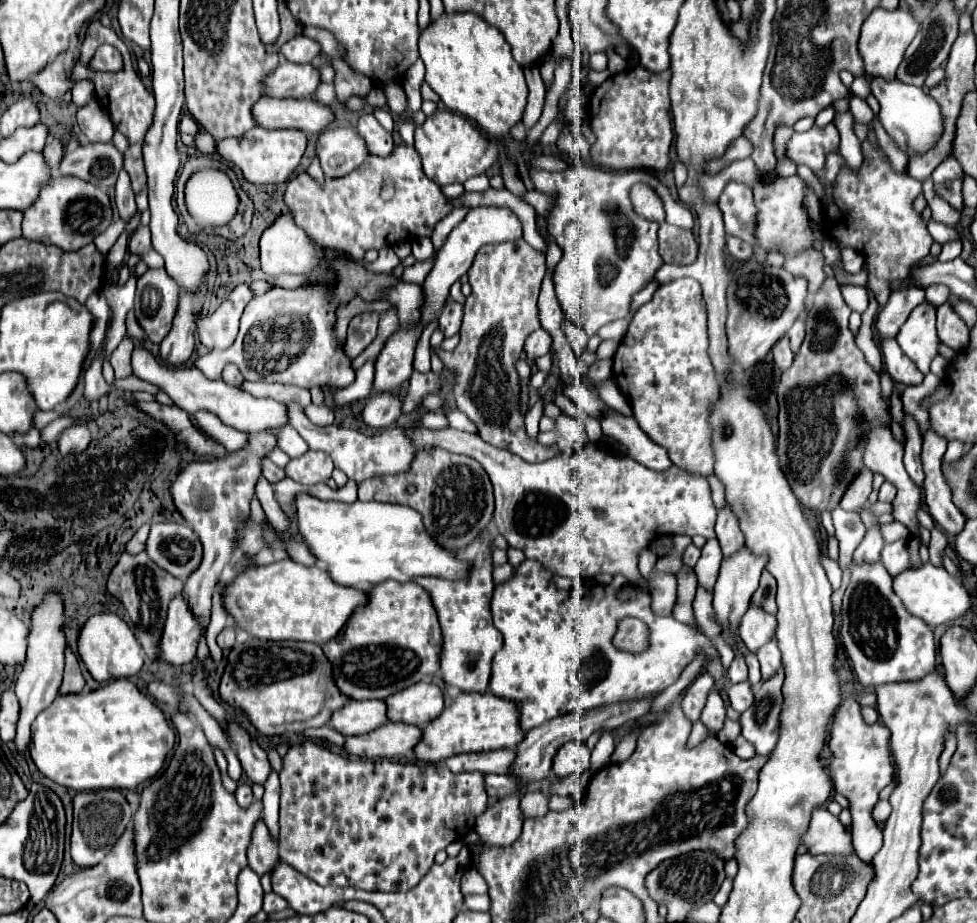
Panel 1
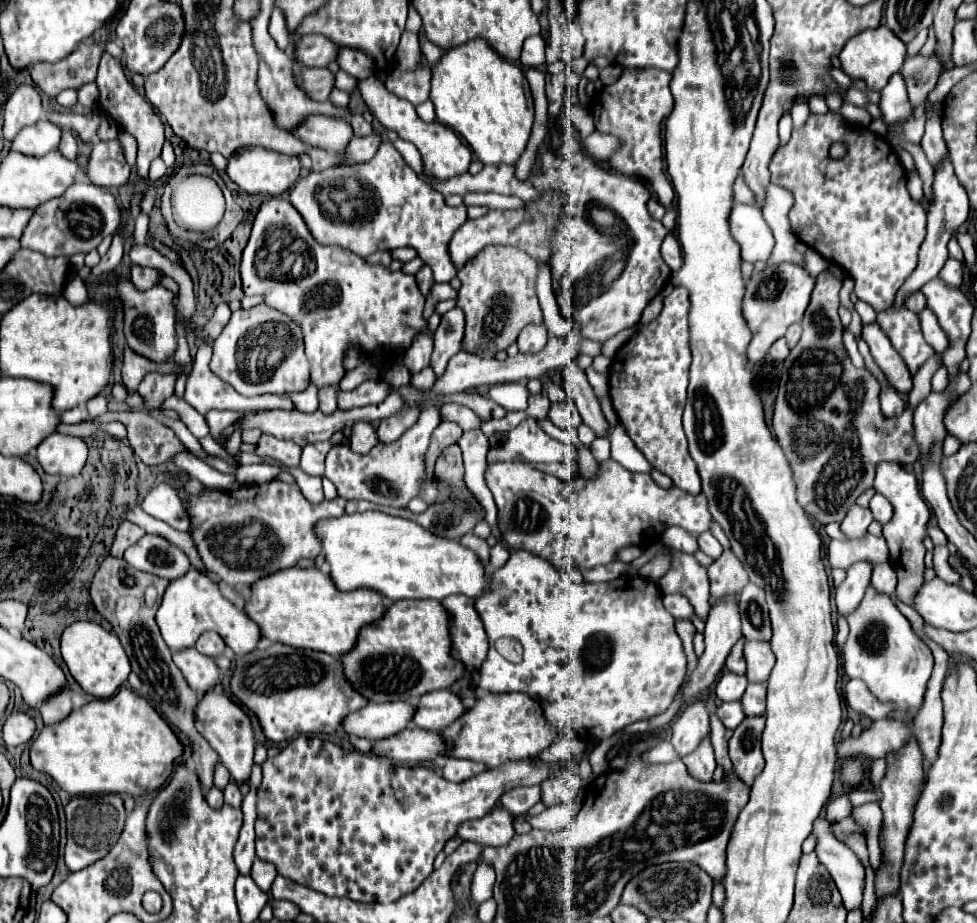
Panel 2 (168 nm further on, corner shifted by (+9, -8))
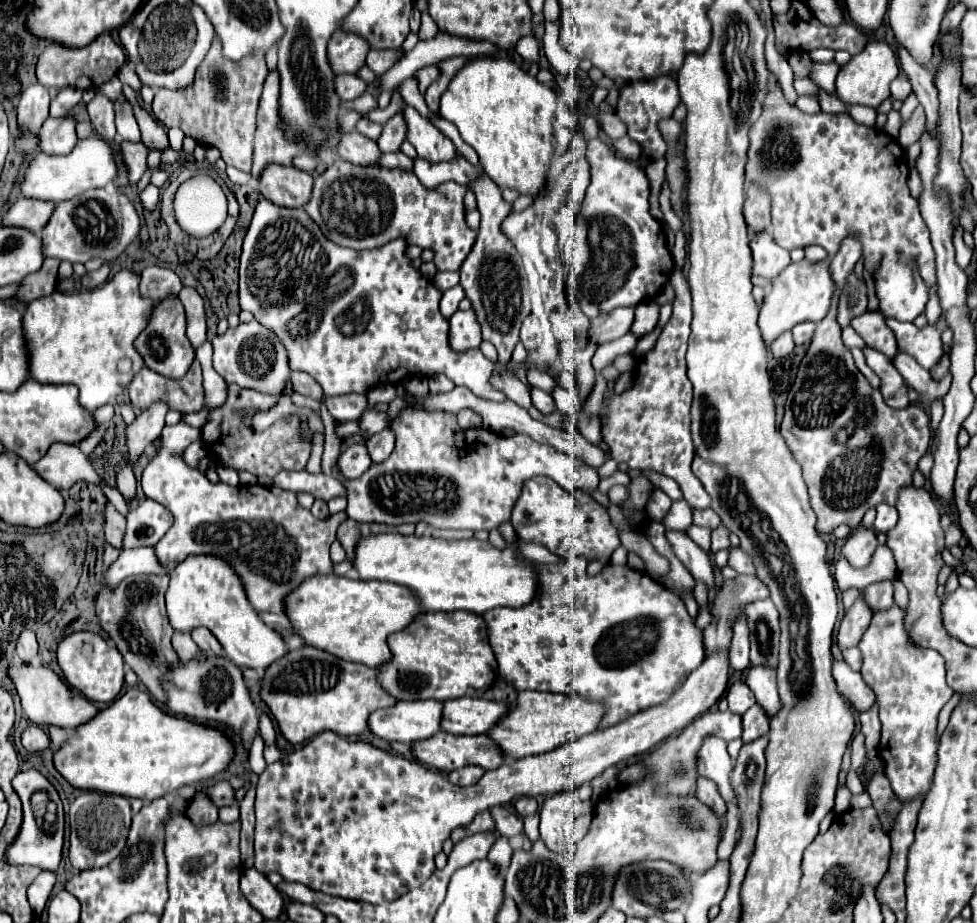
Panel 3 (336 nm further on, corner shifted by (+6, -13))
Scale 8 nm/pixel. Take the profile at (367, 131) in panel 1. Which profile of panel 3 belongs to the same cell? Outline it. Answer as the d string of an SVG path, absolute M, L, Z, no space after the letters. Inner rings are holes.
M361 118L361 120L357 122L357 130L359 130L363 136L367 136L367 138L375 140L375 138L381 134L381 124L373 124L373 122L369 122L369 120Z

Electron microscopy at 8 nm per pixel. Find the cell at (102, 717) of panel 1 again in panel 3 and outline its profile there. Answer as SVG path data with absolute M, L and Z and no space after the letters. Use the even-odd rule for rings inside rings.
M129 688L121 698L117 698L109 708L101 710L95 718L91 718L89 722L85 722L83 726L79 726L53 754L53 764L57 768L57 772L73 786L73 788L79 788L79 790L97 790L97 792L107 792L107 794L119 794L119 796L127 796L127 798L141 798L141 800L155 800L155 798L161 798L165 796L167 792L175 792L179 790L181 786L187 786L187 784L197 784L201 780L209 780L213 778L215 774L223 772L229 764L229 760L233 758L233 744L229 742L229 738L215 730L215 728L205 728L205 726L199 726L195 722L189 722L189 720L183 720L183 718L175 718L175 716L169 716L165 714L155 702L151 702L151 696L143 690L137 690L137 688Z

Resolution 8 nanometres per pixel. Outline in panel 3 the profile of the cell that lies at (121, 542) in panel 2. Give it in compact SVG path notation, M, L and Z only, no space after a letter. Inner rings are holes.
M113 504L107 506L107 524L105 524L105 540L117 548L119 552L123 550L123 538L125 538L125 518L113 508Z

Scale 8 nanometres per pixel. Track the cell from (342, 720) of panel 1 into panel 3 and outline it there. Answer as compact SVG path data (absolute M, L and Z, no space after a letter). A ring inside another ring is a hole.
M417 700L397 702L369 716L369 730L387 742L415 742L439 732L441 702Z

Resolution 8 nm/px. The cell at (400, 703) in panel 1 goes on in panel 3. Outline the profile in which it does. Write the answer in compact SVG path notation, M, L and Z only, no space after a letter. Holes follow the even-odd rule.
M455 698L443 702L441 730L449 734L485 734L505 714L505 706L485 698Z

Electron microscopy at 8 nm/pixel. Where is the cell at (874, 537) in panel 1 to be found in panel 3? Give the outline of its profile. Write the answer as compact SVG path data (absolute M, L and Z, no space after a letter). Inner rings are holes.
M859 594L855 604L847 610L845 618L841 620L841 626L837 632L837 642L839 642L841 650L857 646L857 642L861 640L863 632L867 630L867 626L871 622L871 614L873 614L873 610L869 610L869 606L865 606L865 600Z

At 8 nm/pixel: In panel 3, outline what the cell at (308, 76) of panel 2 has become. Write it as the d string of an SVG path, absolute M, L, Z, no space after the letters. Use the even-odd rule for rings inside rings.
M341 74L335 78L335 86L337 86L337 96L341 98L341 102L353 100L357 96L361 96L367 88L367 84L363 80L359 80L353 74Z

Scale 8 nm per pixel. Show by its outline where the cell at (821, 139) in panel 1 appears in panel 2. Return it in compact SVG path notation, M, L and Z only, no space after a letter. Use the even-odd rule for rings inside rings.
M828 111L826 115L814 115L814 113L810 113L810 117L806 119L806 123L804 123L800 129L794 129L794 131L792 131L790 141L788 141L786 145L778 145L776 153L772 155L772 161L770 161L768 169L770 169L770 175L772 175L770 181L772 181L774 185L778 185L778 187L788 189L788 191L794 195L794 205L792 205L792 209L790 209L790 213L788 213L792 233L794 233L800 241L804 241L808 247L812 247L814 251L818 251L818 253L820 253L824 259L828 259L830 263L834 261L836 265L840 265L840 267L854 279L854 283L856 283L856 285L854 285L854 293L858 295L858 299L870 303L876 311L892 307L892 305L894 305L896 291L902 287L902 283L912 275L912 271L914 271L916 265L918 265L918 251L920 251L920 245L922 245L922 241L924 241L924 237L926 237L926 211L924 211L922 203L916 203L916 201L910 197L910 193L908 193L908 189L906 189L906 171L904 171L904 167L902 167L902 163L900 163L896 151L894 151L892 145L886 141L886 137L874 135L868 127L854 127L854 125L846 123L840 115L836 115L836 113L832 113L832 111ZM836 141L844 141L844 143L848 145L848 153L852 153L852 155L846 153L846 157L842 157L842 159L832 159L832 157L828 155L828 149L830 149L830 145L836 143Z

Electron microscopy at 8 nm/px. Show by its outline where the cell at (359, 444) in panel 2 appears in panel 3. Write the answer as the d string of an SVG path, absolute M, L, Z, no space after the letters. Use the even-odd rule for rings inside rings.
M357 440L353 444L349 444L341 456L339 456L339 468L343 472L343 476L347 478L359 478L369 466L371 466L371 458L369 452L365 450L365 442Z

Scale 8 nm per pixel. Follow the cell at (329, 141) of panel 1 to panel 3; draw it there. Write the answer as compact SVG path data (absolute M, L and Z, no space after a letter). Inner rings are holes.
M397 114L383 126L381 136L377 138L377 146L381 152L397 152L403 140L405 140L405 120L403 114Z

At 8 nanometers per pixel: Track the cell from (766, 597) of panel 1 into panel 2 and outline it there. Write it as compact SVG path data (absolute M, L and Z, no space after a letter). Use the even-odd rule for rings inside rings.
M748 583L746 589L742 589L740 593L738 607L742 617L742 635L748 641L770 641L772 629L764 591L758 585Z

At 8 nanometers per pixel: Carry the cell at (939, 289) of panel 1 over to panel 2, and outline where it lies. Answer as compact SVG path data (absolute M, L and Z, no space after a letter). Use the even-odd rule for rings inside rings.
M920 291L910 293L910 295L904 299L904 307L910 309L910 311L914 311L914 313L920 313L920 311L926 307L926 301L924 301L924 299L926 299L926 297L924 297Z

